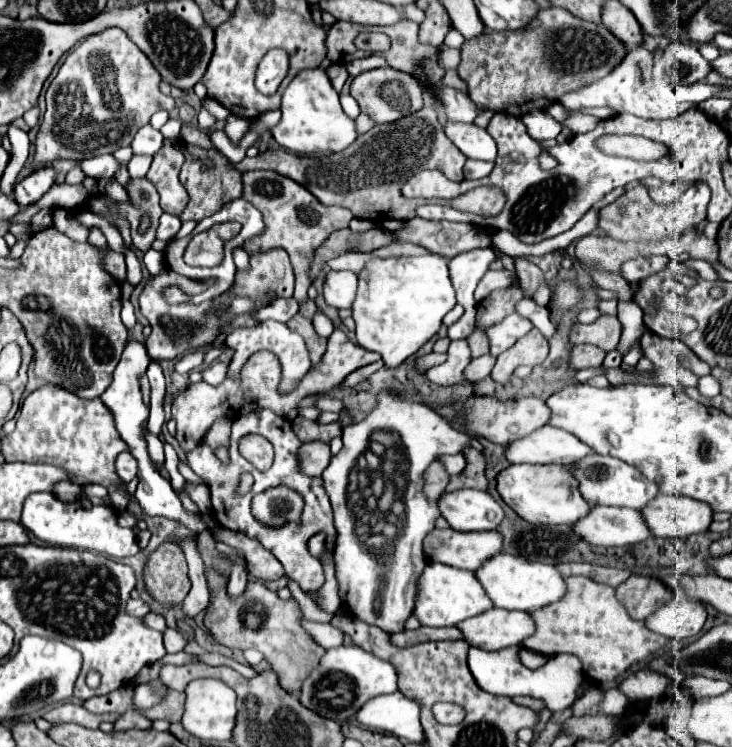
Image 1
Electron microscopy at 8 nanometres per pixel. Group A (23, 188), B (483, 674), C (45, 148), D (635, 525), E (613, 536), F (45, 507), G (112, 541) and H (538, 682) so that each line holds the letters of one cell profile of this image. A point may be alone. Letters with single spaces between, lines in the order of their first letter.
A
B H
C
D E
F G

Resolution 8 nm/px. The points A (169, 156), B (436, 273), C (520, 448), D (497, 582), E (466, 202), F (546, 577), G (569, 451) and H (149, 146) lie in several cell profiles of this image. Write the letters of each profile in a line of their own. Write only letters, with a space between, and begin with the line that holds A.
A
B
C G
D F
E
H

